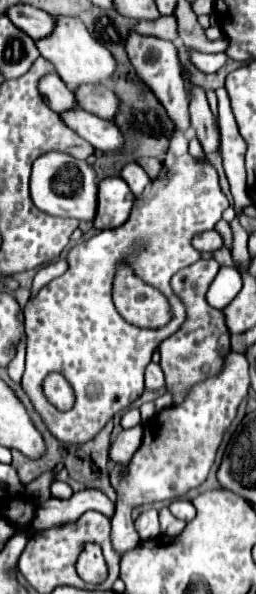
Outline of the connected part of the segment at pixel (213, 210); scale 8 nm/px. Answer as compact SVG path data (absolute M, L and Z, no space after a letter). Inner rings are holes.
M139 32L129 34L125 48L137 76L155 92L177 128L163 172L135 200L133 212L123 226L103 230L87 242L77 244L67 254L69 270L43 286L25 306L27 362L21 386L29 394L35 410L43 416L51 434L71 444L91 440L117 412L127 410L143 394L143 372L151 362L155 348L175 334L187 316L185 304L171 290L169 280L177 270L201 260L201 252L193 248L193 236L213 230L229 208L229 200L219 186L217 170L209 162L197 162L187 152L185 130L189 128L189 96L177 48L173 42L157 36L141 36ZM135 240L143 240L144 244L138 254L132 256ZM125 258L137 276L169 298L173 320L167 326L157 330L137 328L127 324L115 310L111 302L111 278L115 274L115 264ZM53 372L65 376L75 392L75 404L67 412L57 410L43 394L43 380Z

